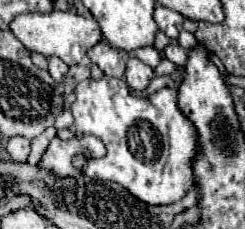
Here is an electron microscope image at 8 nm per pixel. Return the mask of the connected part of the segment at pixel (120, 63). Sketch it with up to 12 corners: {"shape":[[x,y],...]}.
{"shape":[[101,41],[89,59],[111,77],[123,78],[129,56]]}

